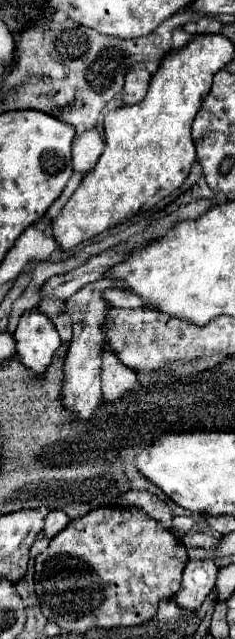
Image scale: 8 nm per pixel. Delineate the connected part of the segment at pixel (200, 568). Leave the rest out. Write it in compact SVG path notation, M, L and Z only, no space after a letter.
M203 559L203 561L189 561L185 571L183 571L183 583L179 593L175 595L177 603L183 609L197 611L205 597L211 593L215 587L215 577L217 577L217 565L213 559Z

